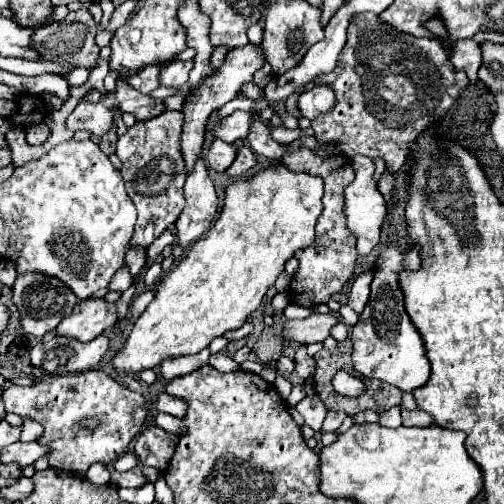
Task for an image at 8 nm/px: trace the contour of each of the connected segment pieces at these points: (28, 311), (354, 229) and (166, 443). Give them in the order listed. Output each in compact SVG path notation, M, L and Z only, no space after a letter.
M19 273L13 283L11 301L17 307L23 329L35 337L43 337L45 333L53 331L65 315L69 315L73 311L73 307L79 299L75 297L73 291L69 291L69 287L61 279L53 279L43 273L25 273L25 275Z
M355 155L353 169L355 169L355 179L345 187L345 217L347 217L349 231L357 237L359 255L369 255L373 251L373 247L379 243L381 225L383 225L385 213L387 213L387 207L385 207L385 199L379 193L375 181L371 179L371 175L375 171L373 159L369 159L365 155Z
M145 427L137 437L137 459L141 465L149 465L165 471L177 445L177 435L163 431L161 427Z

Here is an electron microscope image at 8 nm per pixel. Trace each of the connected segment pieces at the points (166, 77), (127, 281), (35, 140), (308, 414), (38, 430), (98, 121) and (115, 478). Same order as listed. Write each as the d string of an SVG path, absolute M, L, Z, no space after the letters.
M171 61L161 67L159 73L159 85L163 87L181 87L189 79L189 71L193 67L193 61Z
M121 267L121 271L117 271L117 273L111 277L107 289L109 289L109 291L119 291L119 293L121 293L121 291L129 289L131 283L133 283L133 277L131 277L129 269L127 269L127 267Z
M39 123L39 125L33 125L27 129L27 143L29 145L41 145L45 143L49 137L49 127L45 123Z
M315 395L315 397L305 397L305 399L301 399L301 401L295 405L295 409L303 415L305 425L309 425L313 431L321 431L321 423L323 423L323 419L325 419L327 409L325 409L323 401L321 401L317 395Z
M24 419L25 426L23 426L20 441L32 442L37 441L43 433L43 427L31 419Z
M105 97L97 105L79 103L65 123L73 131L87 131L91 135L101 137L113 123L111 107L117 107L117 101L113 97Z
M137 465L131 471L123 471L123 473L121 471L113 471L111 473L111 483L115 487L141 487L145 481L147 479L141 473L141 465Z

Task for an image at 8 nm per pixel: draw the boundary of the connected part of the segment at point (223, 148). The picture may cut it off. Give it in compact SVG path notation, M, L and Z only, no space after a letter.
M215 139L207 151L207 165L217 171L217 173L223 173L235 159L235 147L221 141L221 139Z

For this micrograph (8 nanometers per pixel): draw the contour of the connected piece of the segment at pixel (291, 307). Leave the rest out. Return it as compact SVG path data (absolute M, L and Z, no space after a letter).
M291 302L284 310L287 319L303 319L309 317L312 313L312 308L301 307Z

